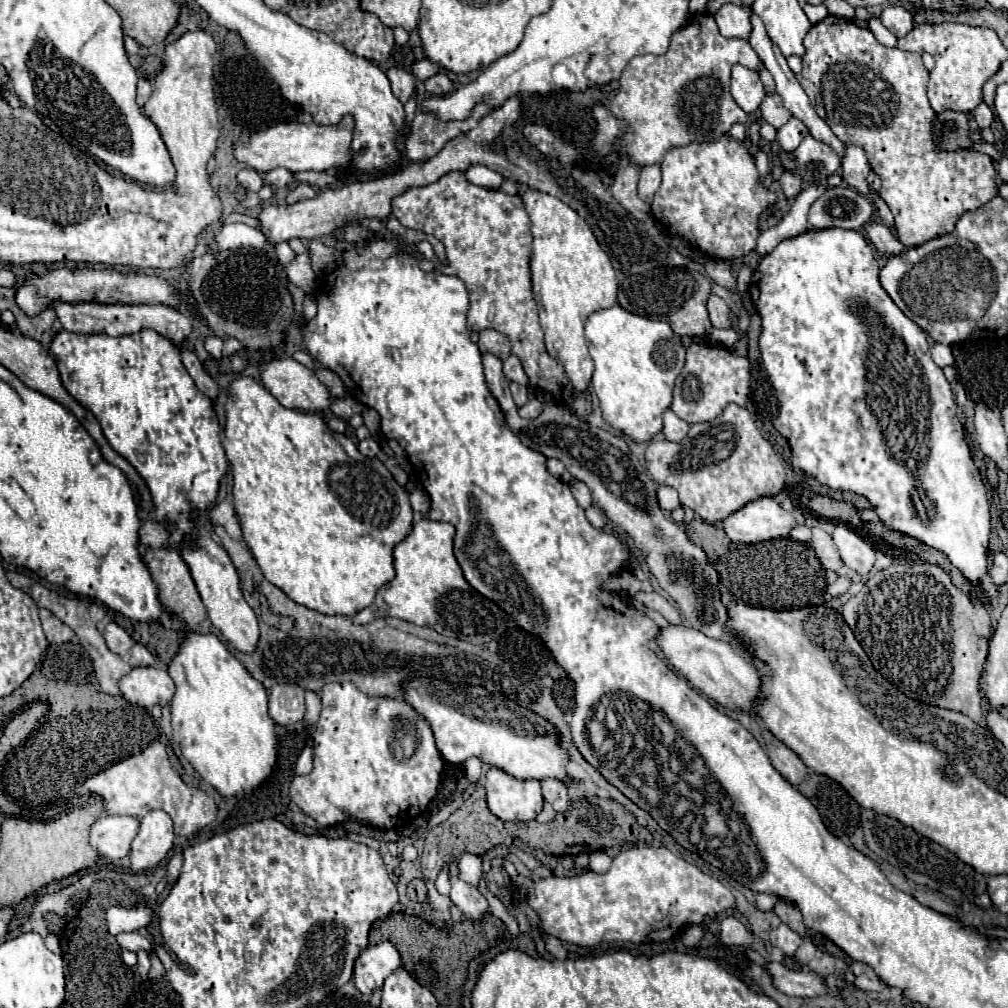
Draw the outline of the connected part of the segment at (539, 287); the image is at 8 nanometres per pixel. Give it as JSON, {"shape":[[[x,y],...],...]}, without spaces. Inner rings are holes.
{"shape":[[[525,189],[521,199],[531,219],[533,253],[529,267],[533,297],[539,305],[539,323],[545,331],[545,345],[549,355],[563,363],[573,387],[583,391],[589,387],[593,373],[593,361],[589,357],[583,325],[589,313],[613,307],[617,303],[617,275],[607,253],[599,247],[593,231],[575,209],[557,197],[535,189]]]}

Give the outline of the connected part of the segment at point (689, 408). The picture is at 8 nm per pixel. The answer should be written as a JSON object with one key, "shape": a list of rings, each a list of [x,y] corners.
{"shape":[[[693,343],[687,349],[687,361],[681,373],[677,375],[675,387],[673,387],[673,401],[671,411],[677,413],[683,421],[689,425],[701,423],[701,421],[713,421],[721,415],[725,405],[745,405],[749,397],[749,359],[737,357],[731,351],[719,347],[719,345],[701,345]]]}

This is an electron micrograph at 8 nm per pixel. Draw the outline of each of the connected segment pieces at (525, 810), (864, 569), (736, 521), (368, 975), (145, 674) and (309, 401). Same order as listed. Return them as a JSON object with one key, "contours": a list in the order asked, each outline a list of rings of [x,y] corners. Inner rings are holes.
{"contours":[[[[491,767],[485,779],[487,803],[501,821],[531,821],[543,809],[539,781],[519,781],[505,771]]],[[[835,525],[833,541],[835,541],[837,549],[839,549],[839,555],[841,555],[843,563],[849,569],[859,573],[861,577],[871,573],[873,563],[875,563],[875,551],[867,541],[863,541],[847,525]]],[[[773,497],[747,503],[723,521],[723,529],[735,543],[761,543],[765,539],[787,537],[795,519]]],[[[383,941],[375,947],[367,947],[359,959],[355,961],[355,975],[353,981],[361,993],[373,993],[381,989],[385,977],[401,967],[399,951],[389,943]]],[[[135,667],[129,675],[125,675],[119,683],[123,697],[145,709],[155,705],[169,705],[175,693],[175,683],[169,677],[167,669],[161,667]]],[[[279,359],[265,365],[261,371],[265,389],[289,409],[301,411],[327,411],[335,399],[317,375],[295,359]]]]}

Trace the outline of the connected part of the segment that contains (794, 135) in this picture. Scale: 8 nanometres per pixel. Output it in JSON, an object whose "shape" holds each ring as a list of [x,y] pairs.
{"shape":[[[791,117],[783,127],[777,129],[775,143],[783,151],[793,151],[793,149],[797,149],[797,145],[803,141],[805,135],[807,135],[807,127],[797,117]]]}

